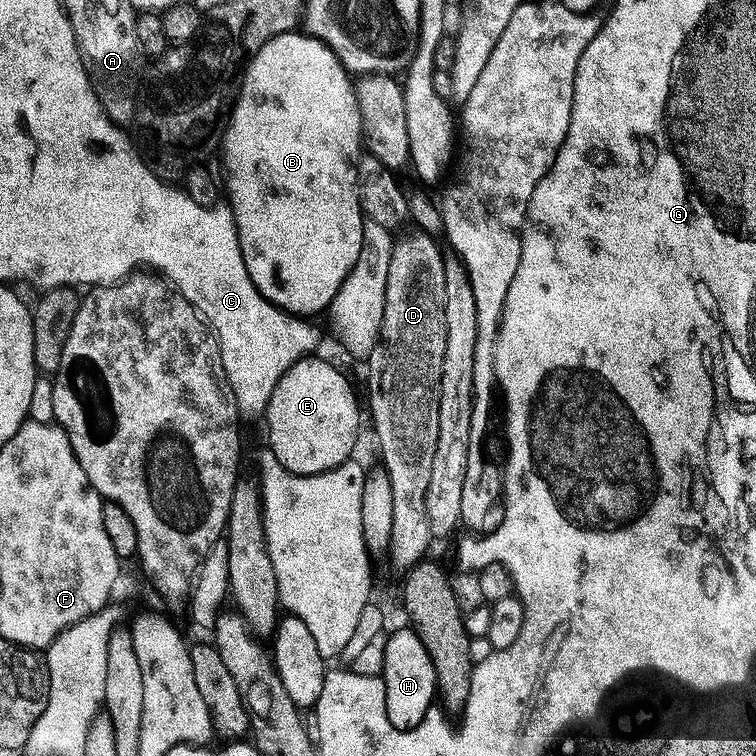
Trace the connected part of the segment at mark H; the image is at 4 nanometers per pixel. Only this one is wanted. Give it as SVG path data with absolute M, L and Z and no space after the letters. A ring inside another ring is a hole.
M403 626L388 640L384 648L383 707L386 709L390 722L400 732L417 728L433 711L438 700L436 672L434 662L422 646L422 638L413 632L411 627Z

